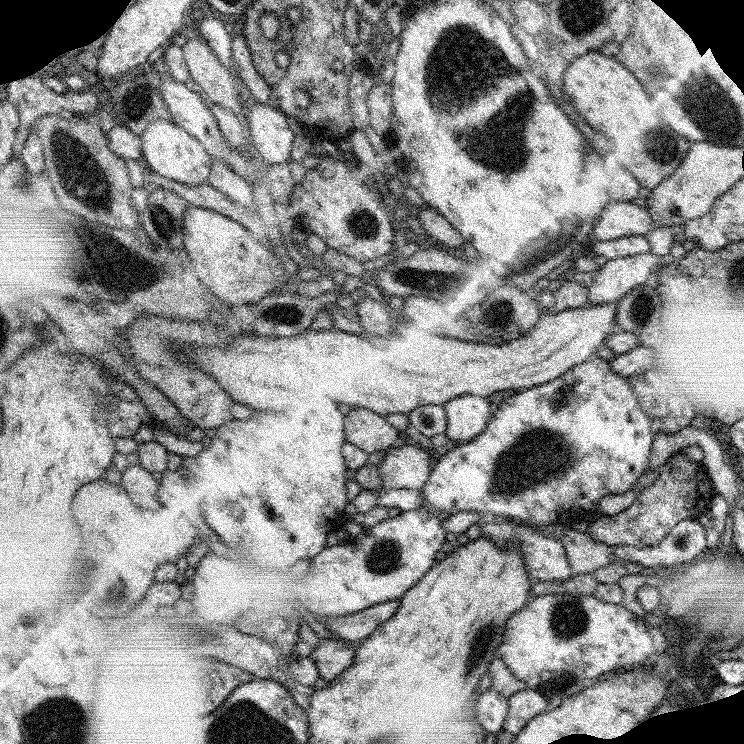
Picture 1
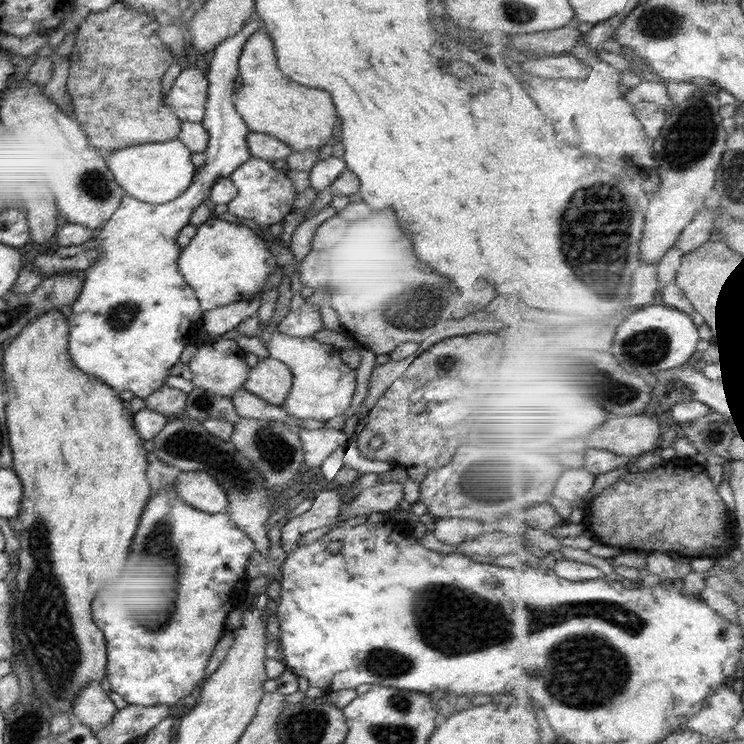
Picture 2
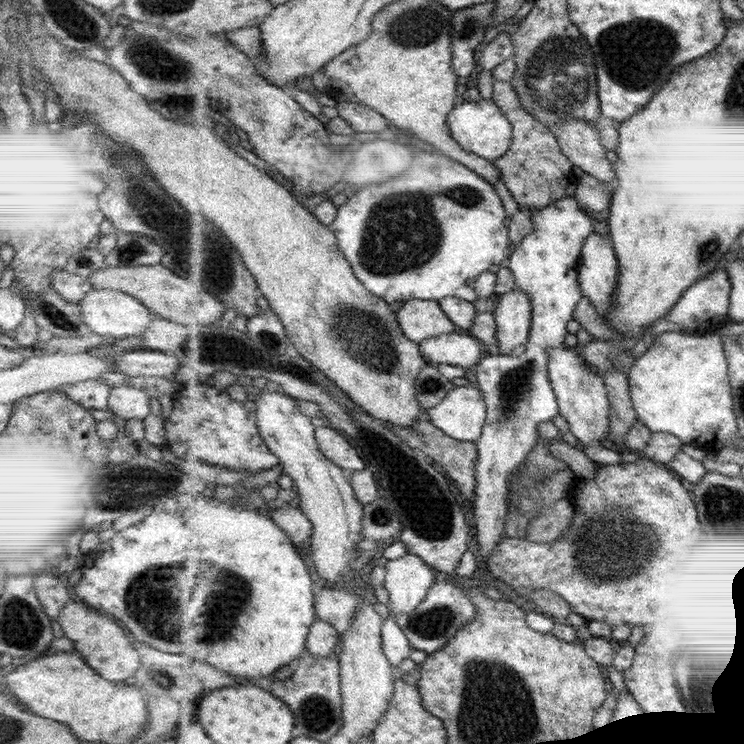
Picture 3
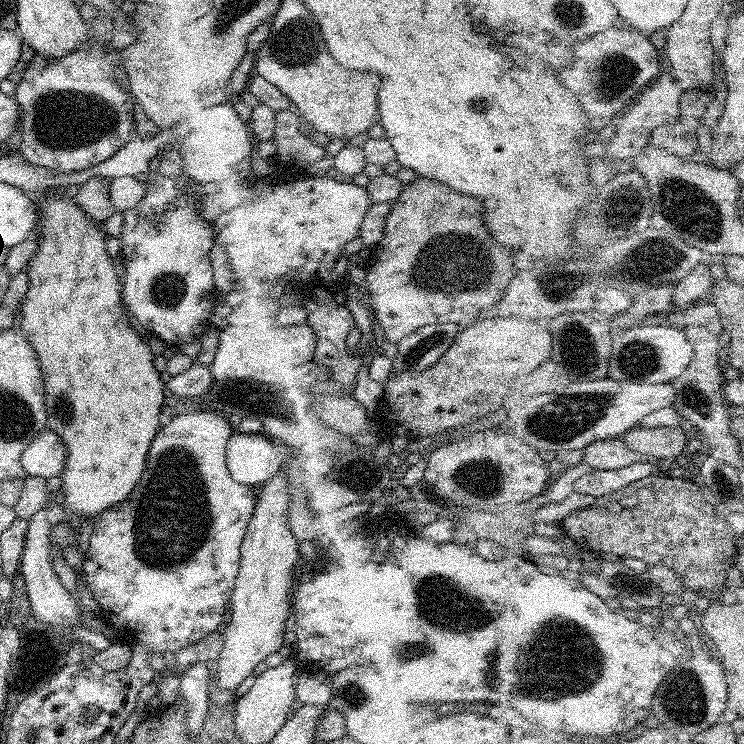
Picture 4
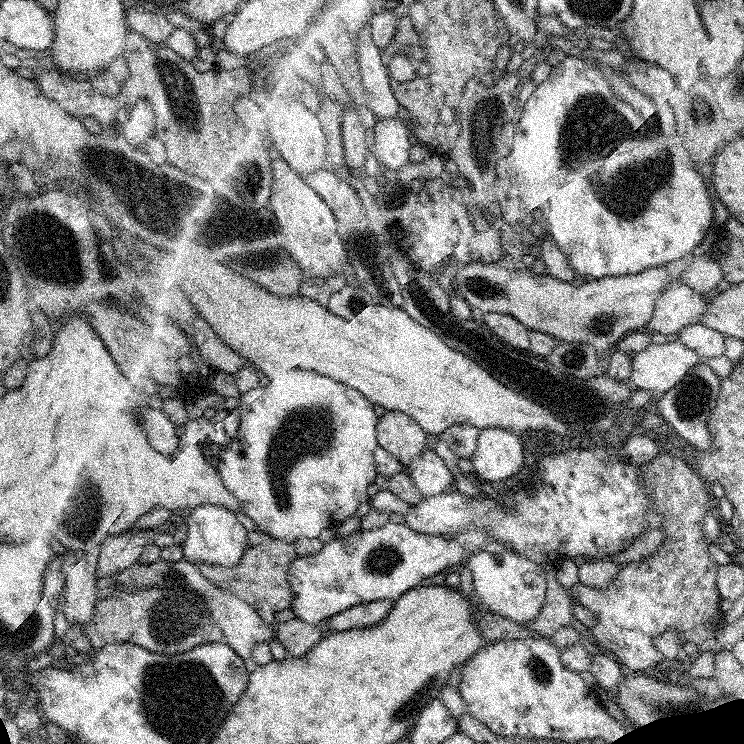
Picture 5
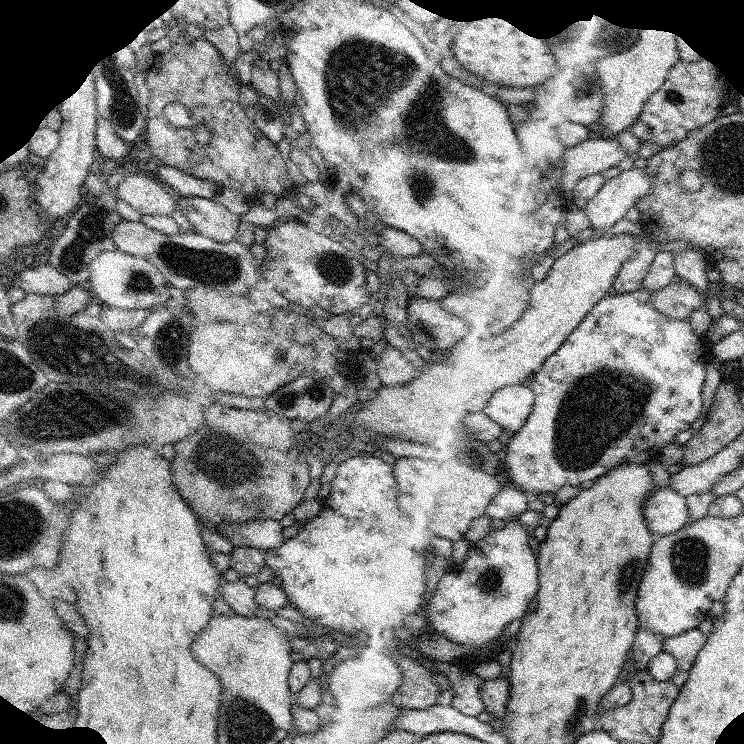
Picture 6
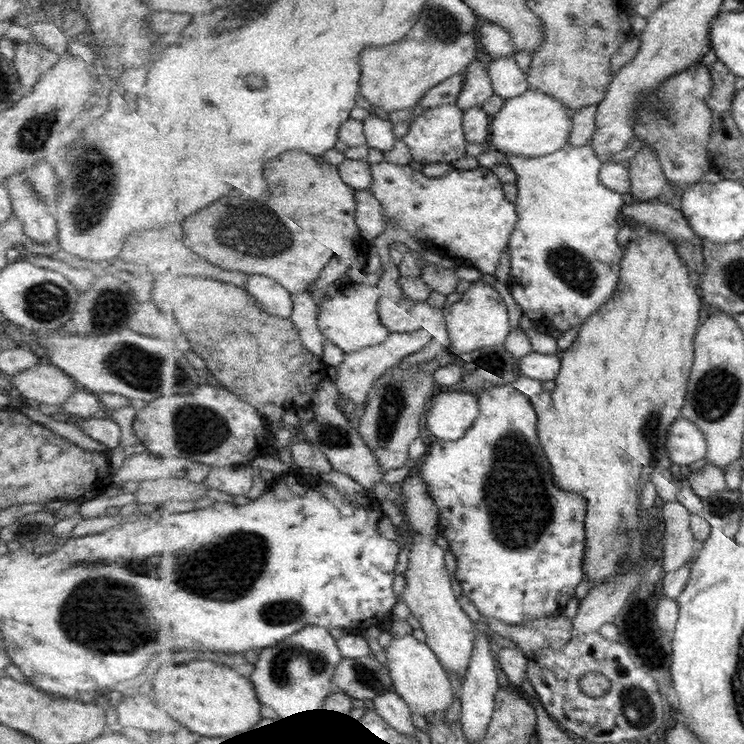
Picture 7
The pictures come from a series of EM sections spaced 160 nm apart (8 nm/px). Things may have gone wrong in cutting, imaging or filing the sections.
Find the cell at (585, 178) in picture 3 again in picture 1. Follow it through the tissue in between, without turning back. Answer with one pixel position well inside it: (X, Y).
(331, 657)

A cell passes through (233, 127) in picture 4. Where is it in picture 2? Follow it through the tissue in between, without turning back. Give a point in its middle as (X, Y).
(156, 174)

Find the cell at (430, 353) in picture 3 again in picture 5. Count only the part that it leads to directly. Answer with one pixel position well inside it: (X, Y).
(428, 472)

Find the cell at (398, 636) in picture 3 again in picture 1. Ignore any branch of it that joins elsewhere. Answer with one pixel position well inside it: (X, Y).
(633, 245)

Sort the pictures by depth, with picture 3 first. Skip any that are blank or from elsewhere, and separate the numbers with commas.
3, 5, 1, 6, 4, 7, 2

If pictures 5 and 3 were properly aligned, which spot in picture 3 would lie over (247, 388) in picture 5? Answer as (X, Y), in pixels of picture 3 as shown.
(335, 209)

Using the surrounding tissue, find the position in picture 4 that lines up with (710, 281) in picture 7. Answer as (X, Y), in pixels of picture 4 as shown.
(15, 290)

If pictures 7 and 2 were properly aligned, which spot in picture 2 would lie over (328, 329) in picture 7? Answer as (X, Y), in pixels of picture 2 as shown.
(345, 399)

